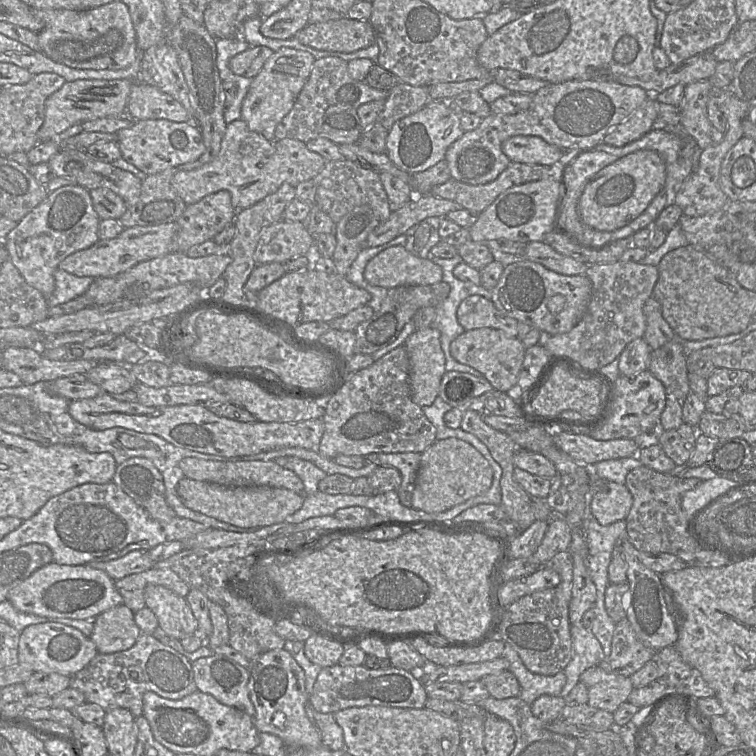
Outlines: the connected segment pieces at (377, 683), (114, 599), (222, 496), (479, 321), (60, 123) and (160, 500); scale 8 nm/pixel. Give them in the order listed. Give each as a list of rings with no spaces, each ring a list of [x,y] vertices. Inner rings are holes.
[[[338,663],[321,669],[308,703],[317,712],[334,714],[346,708],[365,706],[421,709],[425,707],[427,698],[425,685],[406,670],[393,666],[370,669],[364,664],[342,666]]]
[[[51,562],[12,588],[7,597],[18,611],[47,618],[70,618],[85,620],[123,604],[116,590],[115,581],[104,571],[88,565],[60,565]]]
[[[186,477],[178,482],[176,493],[183,505],[190,510],[241,528],[263,527],[283,522],[288,515],[298,511],[304,502],[304,496],[286,488],[222,486]]]
[[[481,295],[466,297],[457,309],[457,320],[465,331],[495,328],[509,337],[518,336],[518,321],[499,311],[491,300]]]
[[[126,79],[66,81],[46,100],[44,123],[37,133],[37,141],[58,142],[59,135],[73,125],[100,118],[123,116],[127,111],[127,102],[133,83]]]
[[[132,457],[119,464],[113,482],[153,519],[169,522],[177,516],[165,499],[163,477],[149,459]]]

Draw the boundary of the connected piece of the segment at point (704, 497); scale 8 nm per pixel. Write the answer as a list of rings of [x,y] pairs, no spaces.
[[[723,477],[704,480],[697,487],[683,495],[682,509],[689,517],[698,508],[720,496],[735,483],[735,481]]]

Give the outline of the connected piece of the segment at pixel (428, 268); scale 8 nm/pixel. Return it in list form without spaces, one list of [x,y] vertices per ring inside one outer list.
[[[392,246],[374,256],[364,270],[365,280],[388,289],[431,285],[442,281],[443,270],[431,258],[420,258],[404,246]]]

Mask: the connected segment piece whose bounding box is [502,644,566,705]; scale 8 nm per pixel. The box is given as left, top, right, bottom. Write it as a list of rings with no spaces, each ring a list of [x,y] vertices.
[[[509,645],[504,647],[502,657],[509,662],[508,670],[514,674],[521,686],[519,698],[531,705],[542,695],[558,696],[566,683],[564,671],[545,676],[529,671],[518,653]]]

